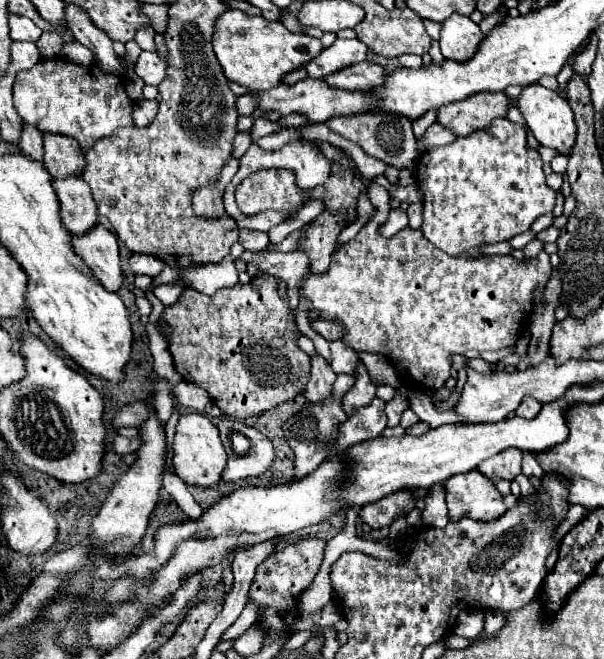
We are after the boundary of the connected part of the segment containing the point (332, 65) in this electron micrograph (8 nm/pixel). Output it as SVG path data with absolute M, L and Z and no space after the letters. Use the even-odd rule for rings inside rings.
M336 39L332 47L324 49L310 65L306 65L306 71L310 77L322 79L356 61L364 61L366 55L368 47L360 39Z

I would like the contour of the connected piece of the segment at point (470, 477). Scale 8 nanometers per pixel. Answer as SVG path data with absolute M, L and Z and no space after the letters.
M476 469L450 477L444 487L448 491L448 517L454 521L462 517L470 517L474 521L494 521L506 511L502 495L496 491L494 483Z

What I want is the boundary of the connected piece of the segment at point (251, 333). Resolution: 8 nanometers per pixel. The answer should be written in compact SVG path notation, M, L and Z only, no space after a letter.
M252 279L248 285L238 283L238 285L232 287L232 289L222 289L222 291L218 291L218 293L214 293L212 297L208 297L208 295L204 295L204 293L192 289L192 287L184 287L180 299L178 299L172 307L166 307L164 313L162 313L162 319L172 327L172 339L170 339L170 343L168 343L168 349L170 349L170 353L172 353L176 371L182 375L184 381L196 383L196 385L200 385L202 389L206 389L208 395L210 395L210 399L212 399L212 401L220 407L220 411L222 411L224 415L228 415L228 417L248 419L248 417L260 415L260 413L264 413L264 411L268 411L268 409L272 409L272 407L276 407L276 405L280 405L280 403L284 403L284 401L288 401L288 399L294 399L296 395L304 393L304 389L306 389L306 381L308 381L308 377L310 377L310 357L298 347L298 335L300 335L300 333L298 333L298 327L294 327L294 323L292 323L292 319L290 319L290 307L278 297L276 287L278 287L278 281L276 281L276 279Z

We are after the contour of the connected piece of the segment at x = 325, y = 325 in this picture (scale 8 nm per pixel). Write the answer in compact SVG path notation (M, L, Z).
M318 319L316 323L312 323L312 327L328 341L336 341L342 337L342 327L334 321L326 321L326 319Z

